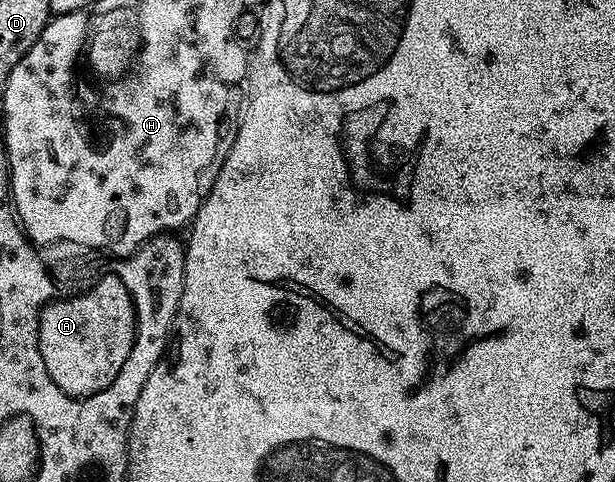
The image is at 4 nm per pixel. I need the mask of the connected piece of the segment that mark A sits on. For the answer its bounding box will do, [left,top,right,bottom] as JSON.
[39,274,137,398]

